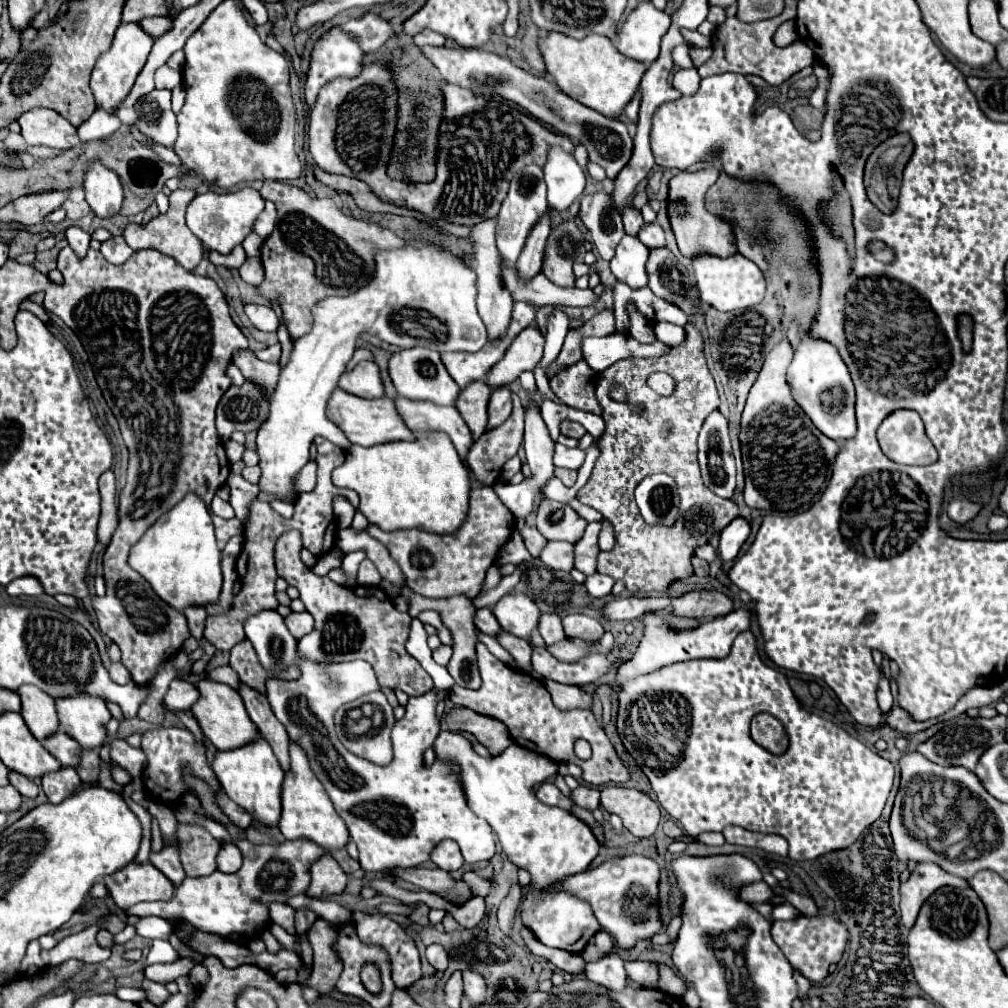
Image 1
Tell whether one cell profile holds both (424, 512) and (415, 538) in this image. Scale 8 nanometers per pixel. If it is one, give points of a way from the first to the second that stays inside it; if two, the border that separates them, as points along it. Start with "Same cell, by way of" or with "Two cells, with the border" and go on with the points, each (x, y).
Two cells, with the border (378, 525), (378, 528), (385, 531), (415, 528), (428, 531), (429, 533), (436, 533), (437, 535), (450, 535), (461, 527)

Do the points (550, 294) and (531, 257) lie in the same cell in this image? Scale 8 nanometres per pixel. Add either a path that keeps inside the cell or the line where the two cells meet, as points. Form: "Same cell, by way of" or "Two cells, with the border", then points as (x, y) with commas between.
Two cells, with the border (514, 265), (518, 269), (518, 272), (520, 272), (520, 274), (524, 276), (524, 278), (531, 278), (532, 276), (537, 275), (537, 273), (541, 271)

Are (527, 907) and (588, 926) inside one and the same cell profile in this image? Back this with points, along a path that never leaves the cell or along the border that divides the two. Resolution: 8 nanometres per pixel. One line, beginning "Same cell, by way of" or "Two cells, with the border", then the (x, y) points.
Same cell, by way of (558, 906)

